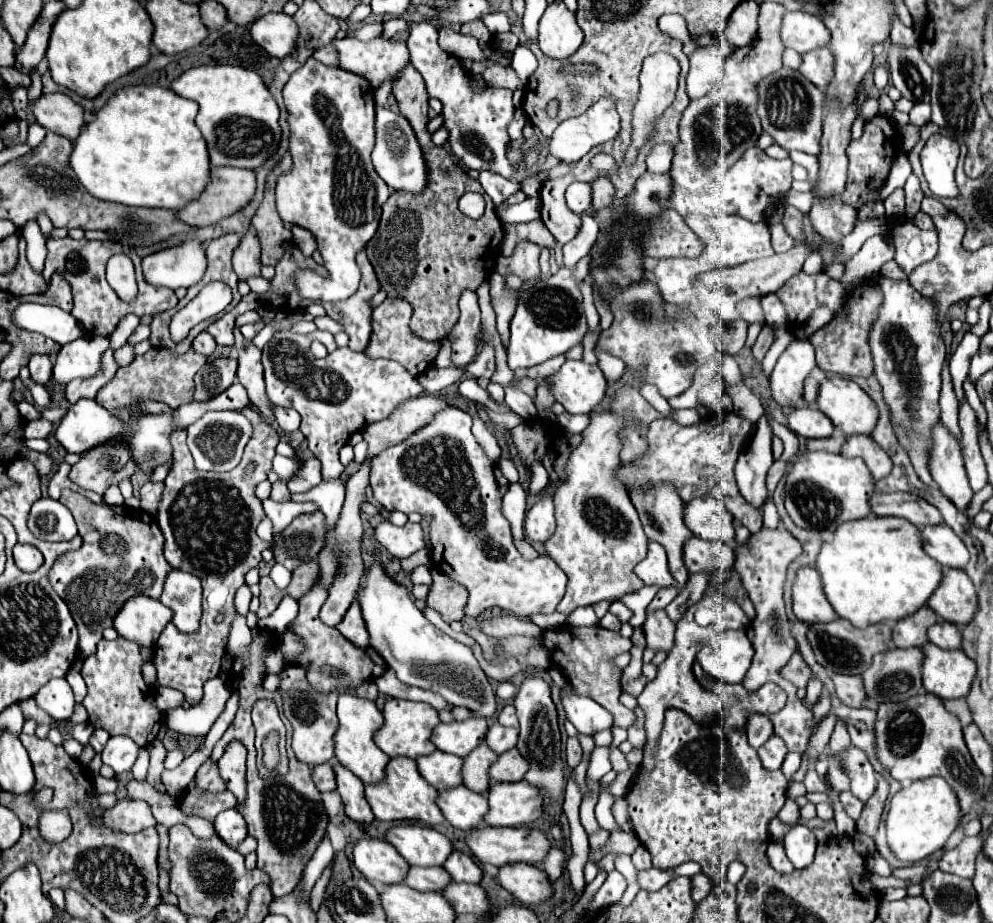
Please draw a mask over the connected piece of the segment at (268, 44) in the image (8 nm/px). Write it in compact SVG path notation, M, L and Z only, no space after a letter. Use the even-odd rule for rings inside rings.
M268 13L250 25L252 39L270 55L284 59L296 51L298 25L286 13Z

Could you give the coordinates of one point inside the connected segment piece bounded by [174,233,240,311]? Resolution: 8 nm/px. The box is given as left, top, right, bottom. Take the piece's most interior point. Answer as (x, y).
(219, 252)

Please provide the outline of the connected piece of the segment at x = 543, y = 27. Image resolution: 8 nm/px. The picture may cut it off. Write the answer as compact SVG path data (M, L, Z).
M552 3L546 7L540 19L538 47L544 55L552 59L568 59L584 41L584 33L576 23L576 15L566 9L566 5Z

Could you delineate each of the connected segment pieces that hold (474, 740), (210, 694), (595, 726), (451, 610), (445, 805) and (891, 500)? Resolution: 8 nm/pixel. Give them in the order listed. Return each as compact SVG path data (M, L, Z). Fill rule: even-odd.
M470 717L466 721L440 723L432 731L432 741L444 753L466 757L472 749L476 749L484 741L486 733L488 721L482 717Z
M214 677L204 685L204 697L196 707L190 707L188 711L168 709L168 713L164 713L164 725L184 735L204 737L218 715L224 711L230 695L232 691L228 689L224 677Z
M570 693L562 697L566 717L574 723L574 727L584 735L594 735L604 729L612 729L612 715L600 707L590 697L580 697L576 693Z
M432 569L432 587L428 593L426 603L436 609L446 623L460 621L464 617L464 605L468 599L468 591L464 585L452 581L446 573L440 573L438 569Z
M460 785L442 791L438 797L438 807L452 827L472 831L482 825L484 815L488 813L488 799Z
M874 493L872 511L880 517L902 517L916 527L940 525L940 511L914 493Z

